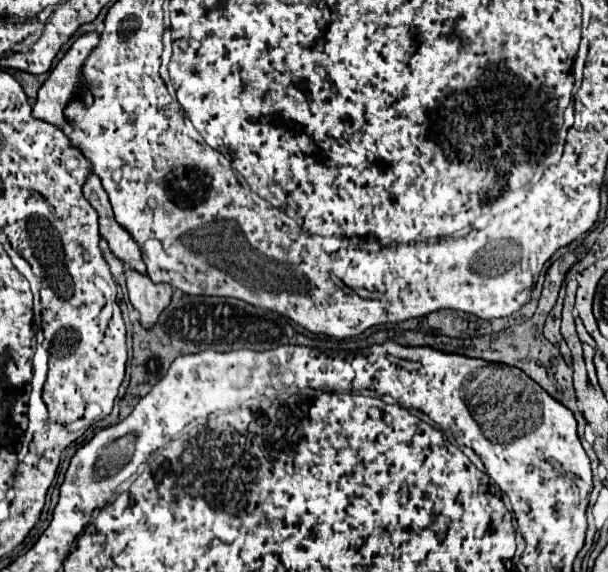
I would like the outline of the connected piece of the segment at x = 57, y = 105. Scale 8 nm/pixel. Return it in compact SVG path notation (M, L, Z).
M86 32L80 38L76 38L76 42L70 46L70 50L60 58L60 62L56 64L56 68L50 72L48 80L42 84L42 88L38 90L38 98L36 104L32 108L32 116L38 120L44 120L48 124L54 124L58 128L66 128L66 118L64 118L64 108L66 104L74 98L74 90L80 86L82 80L82 64L86 60L86 56L94 50L94 46L98 44L98 34L96 32Z

